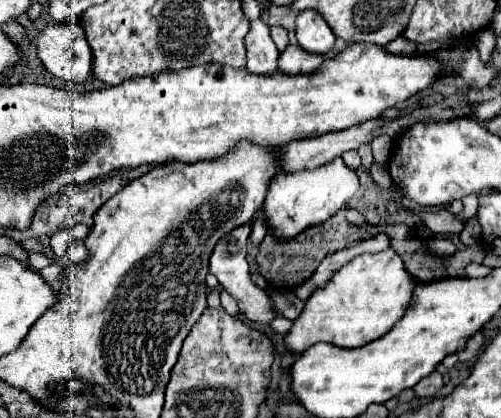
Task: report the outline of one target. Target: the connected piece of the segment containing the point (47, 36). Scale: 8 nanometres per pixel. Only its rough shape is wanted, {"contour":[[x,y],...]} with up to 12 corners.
{"contour":[[56,22],[38,34],[50,74],[76,84],[94,80],[80,24]]}

